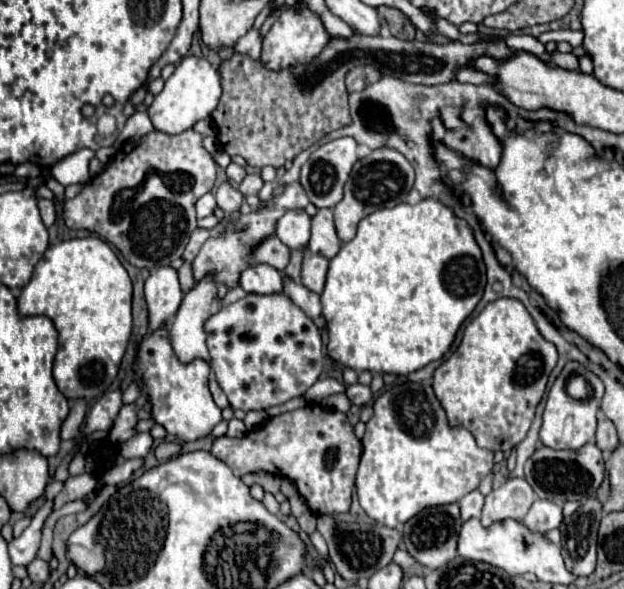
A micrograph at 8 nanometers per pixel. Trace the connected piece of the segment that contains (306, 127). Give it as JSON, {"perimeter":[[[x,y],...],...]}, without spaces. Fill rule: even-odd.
{"perimeter":[[[382,33],[380,37],[360,37],[354,35],[352,39],[330,39],[324,53],[312,61],[310,65],[298,65],[296,69],[286,71],[270,71],[262,67],[260,61],[252,61],[238,51],[234,51],[230,61],[222,61],[220,77],[222,77],[222,99],[212,113],[212,121],[218,131],[218,145],[228,155],[240,155],[248,161],[250,167],[282,167],[286,161],[300,155],[310,145],[318,143],[322,137],[330,135],[336,129],[342,129],[344,125],[350,125],[350,105],[348,105],[348,91],[344,85],[344,77],[354,67],[366,67],[372,65],[374,69],[380,69],[382,73],[388,73],[390,77],[408,81],[408,83],[422,83],[422,85],[442,85],[448,83],[456,71],[460,71],[472,57],[476,55],[492,55],[496,59],[508,57],[512,51],[502,43],[478,43],[478,45],[462,45],[456,41],[450,41],[446,45],[438,45],[432,41],[400,41],[392,37],[390,33]]]}

